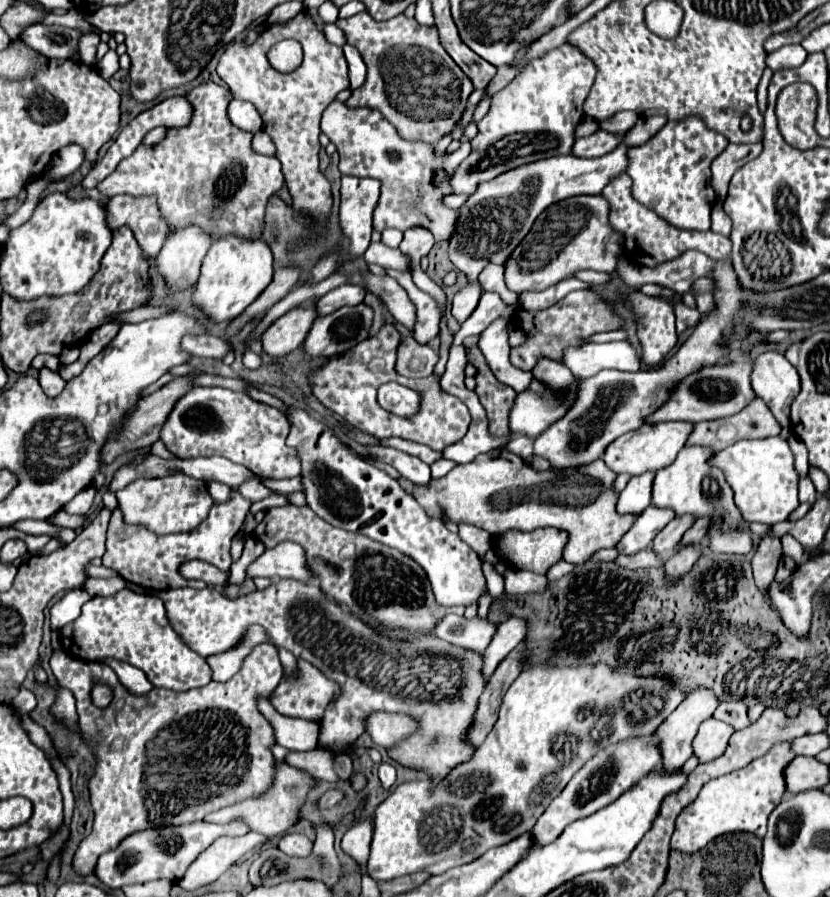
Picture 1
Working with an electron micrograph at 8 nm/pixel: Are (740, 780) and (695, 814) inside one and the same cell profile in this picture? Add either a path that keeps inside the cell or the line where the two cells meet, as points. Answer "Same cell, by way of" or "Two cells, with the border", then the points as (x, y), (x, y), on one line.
Same cell, by way of (718, 796)

